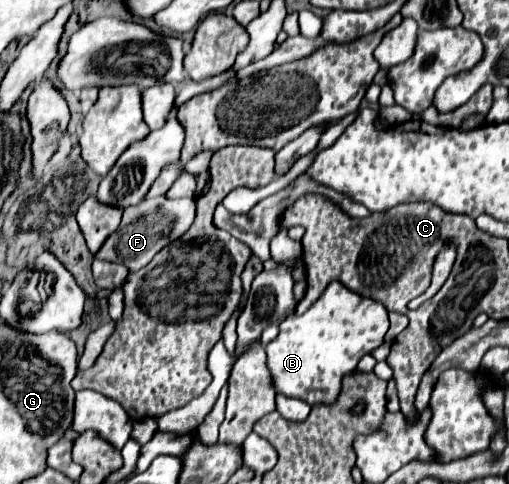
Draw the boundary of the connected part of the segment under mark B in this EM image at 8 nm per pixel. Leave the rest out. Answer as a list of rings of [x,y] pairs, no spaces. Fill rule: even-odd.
[[[332,282],[308,312],[286,318],[280,334],[266,346],[266,366],[276,394],[300,398],[310,406],[334,404],[342,390],[342,378],[356,370],[362,356],[382,344],[386,332],[388,312],[380,302]]]

